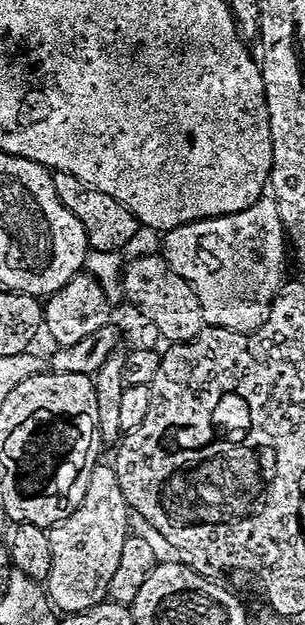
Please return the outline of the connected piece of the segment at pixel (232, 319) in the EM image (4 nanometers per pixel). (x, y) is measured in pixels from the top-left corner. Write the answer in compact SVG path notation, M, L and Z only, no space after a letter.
M272 197L254 199L251 205L230 215L212 215L210 219L181 223L164 232L163 239L164 259L195 289L208 326L253 331L265 320L269 305L286 278L287 240Z

